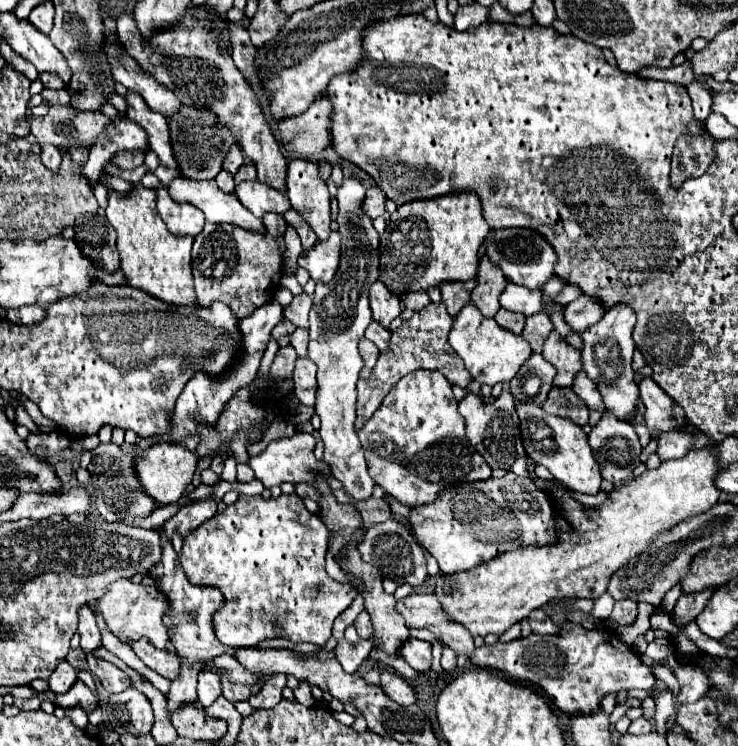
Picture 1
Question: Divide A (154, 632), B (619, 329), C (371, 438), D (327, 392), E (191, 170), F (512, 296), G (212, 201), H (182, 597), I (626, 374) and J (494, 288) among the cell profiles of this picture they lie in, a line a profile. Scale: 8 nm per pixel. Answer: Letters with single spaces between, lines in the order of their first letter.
A
B I
C
D
E
F
G
H
J

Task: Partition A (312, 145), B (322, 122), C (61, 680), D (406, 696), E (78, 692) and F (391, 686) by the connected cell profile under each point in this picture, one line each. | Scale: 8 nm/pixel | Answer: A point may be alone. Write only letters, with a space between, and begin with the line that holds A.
A B
C
D F
E

